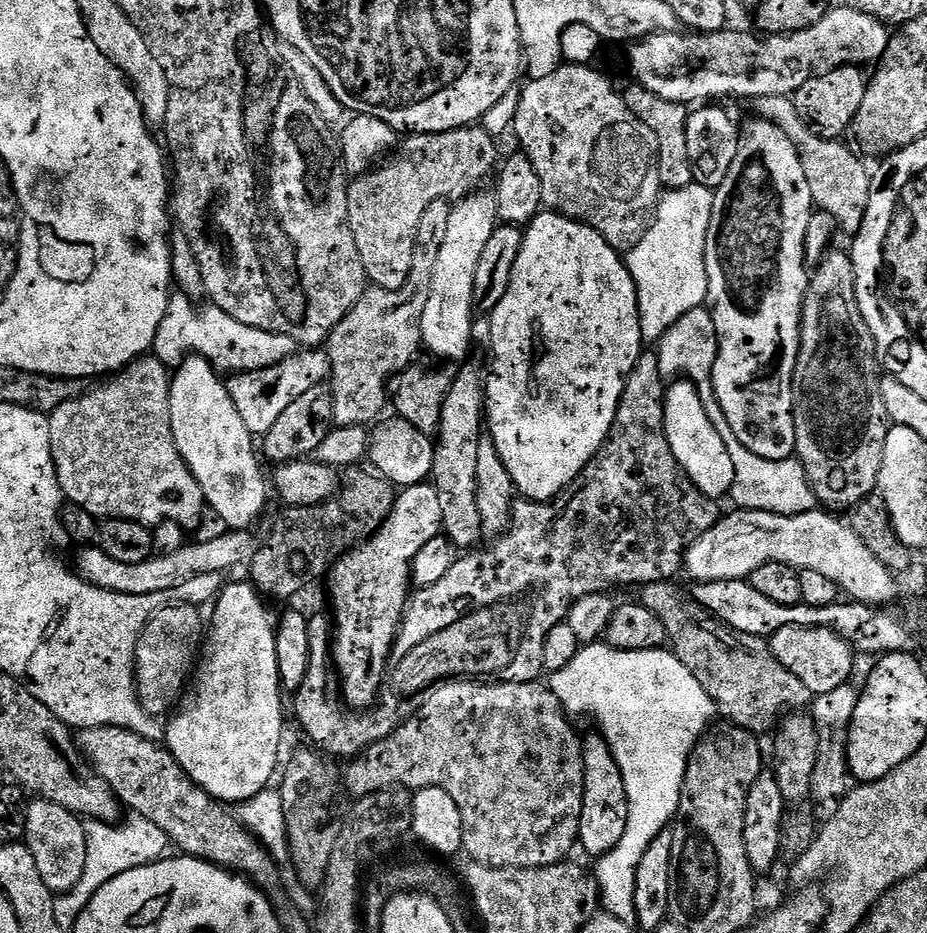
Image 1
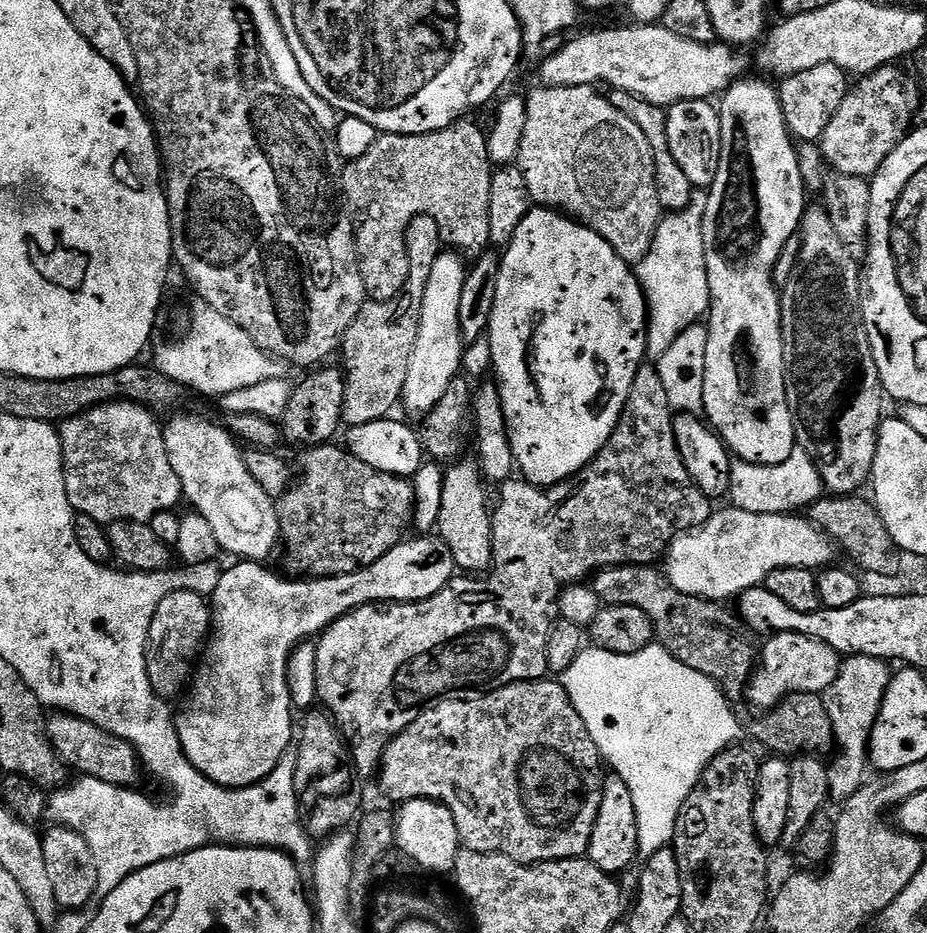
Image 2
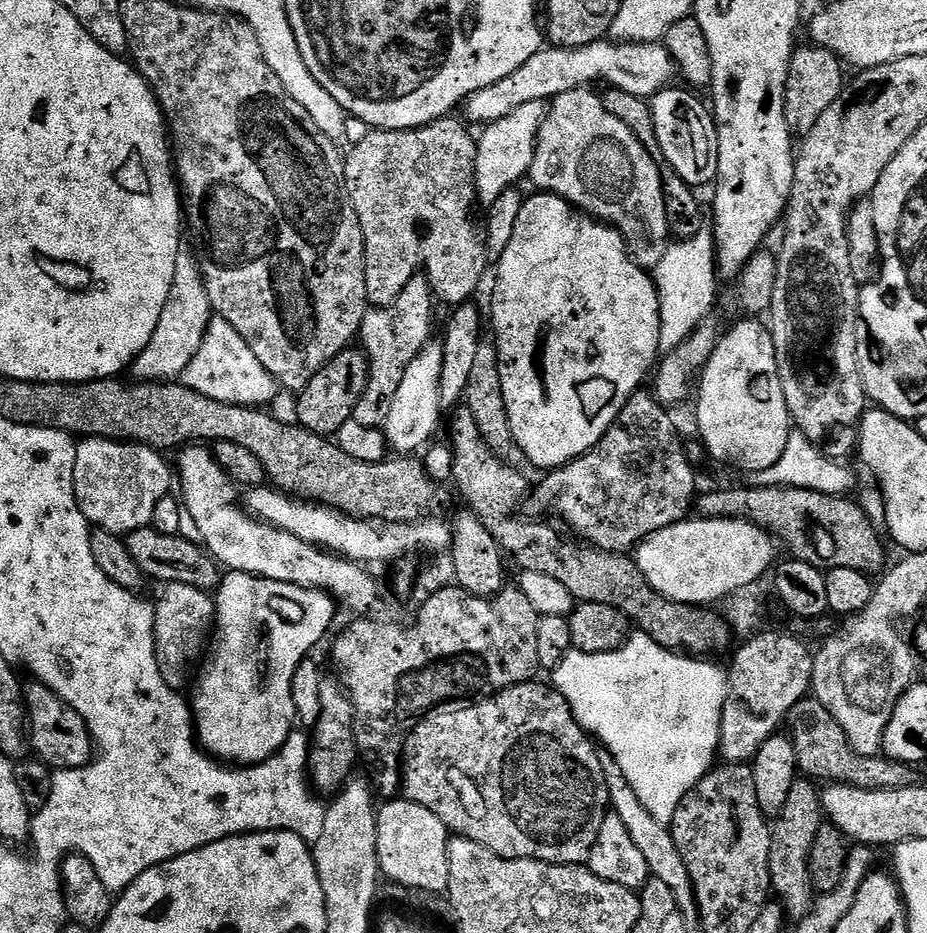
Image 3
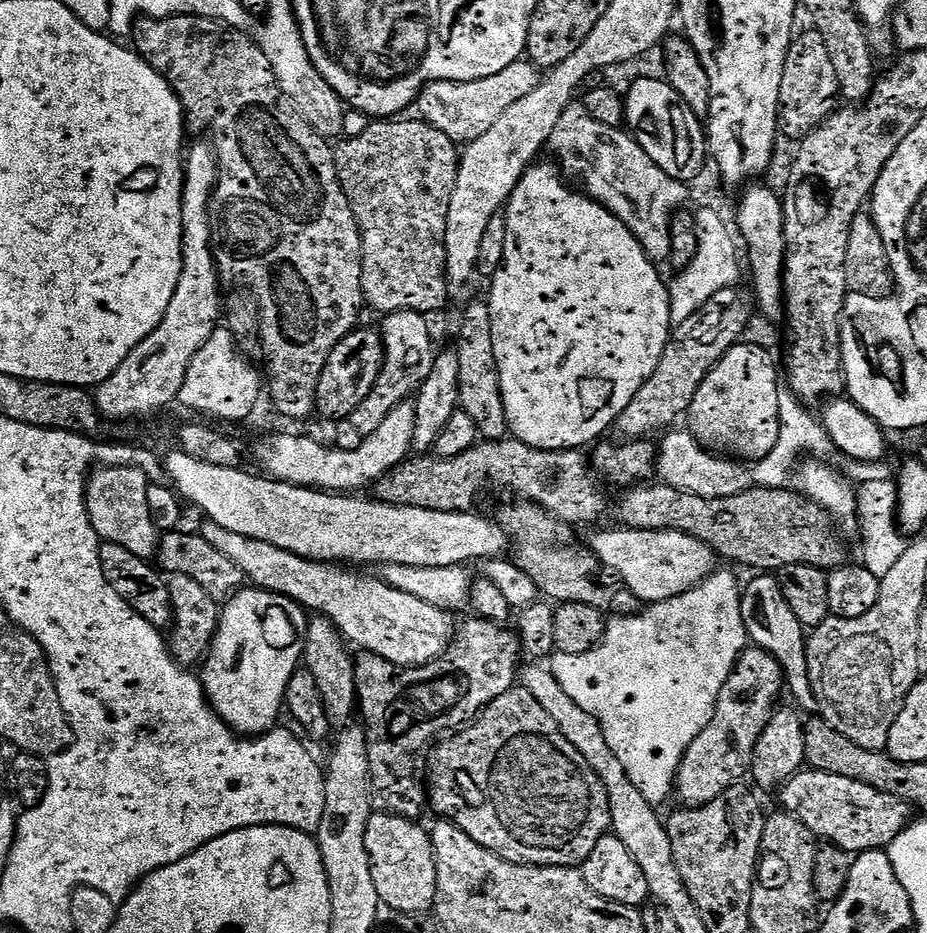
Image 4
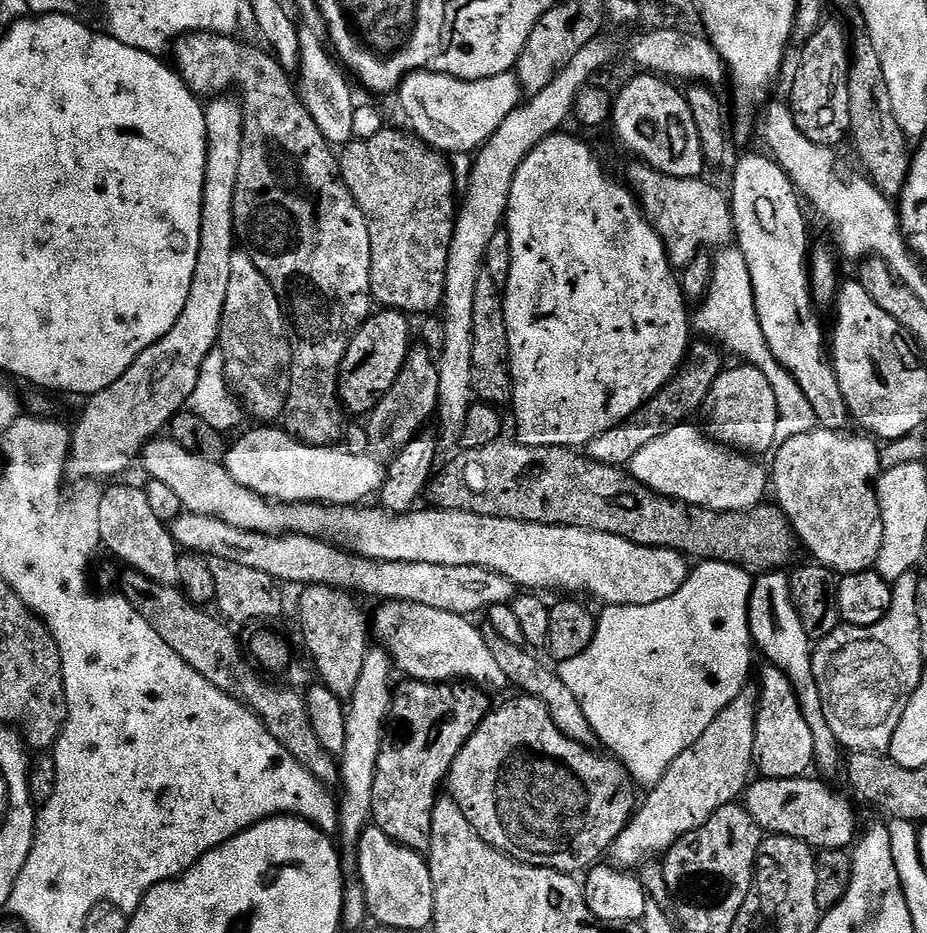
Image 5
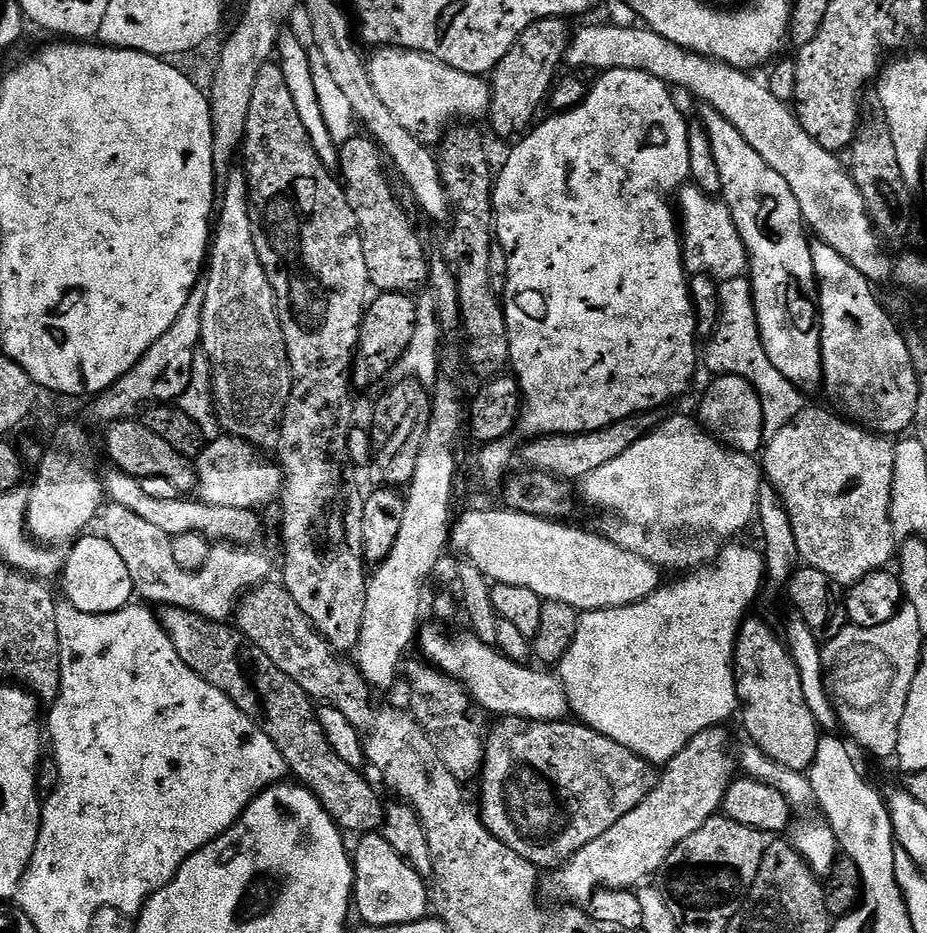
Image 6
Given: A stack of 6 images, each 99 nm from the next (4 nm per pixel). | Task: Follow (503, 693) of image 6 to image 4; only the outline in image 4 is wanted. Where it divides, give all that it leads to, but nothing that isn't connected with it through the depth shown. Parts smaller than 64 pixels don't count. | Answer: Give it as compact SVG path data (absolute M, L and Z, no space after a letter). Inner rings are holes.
M218 524L205 525L202 534L206 542L222 550L255 587L296 600L309 613L327 616L349 645L386 658L398 668L416 668L437 660L454 639L453 617L449 613L422 602L422 598L414 598L414 594L402 594L402 590L386 586L375 575L359 576L356 570L343 572L343 567L335 563L307 560L270 542L234 534Z

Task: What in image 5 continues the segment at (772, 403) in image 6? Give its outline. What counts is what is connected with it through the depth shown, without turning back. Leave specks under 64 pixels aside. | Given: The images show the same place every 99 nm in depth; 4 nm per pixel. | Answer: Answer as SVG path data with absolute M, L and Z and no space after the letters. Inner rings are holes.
M725 246L719 249L715 253L711 272L707 295L696 308L697 312L696 309L694 312L695 331L697 328L704 335L701 337L715 342L725 353L728 351L741 356L739 359L743 363L766 374L766 382L770 382L774 390L774 402L778 406L777 441L783 442L812 431L817 427L816 415L806 394L802 394L798 382L794 382L790 373L776 361L774 354L770 354L770 346L766 346L766 334L762 334L762 322L758 322L758 310L754 306L754 286L750 282L750 270L739 247Z

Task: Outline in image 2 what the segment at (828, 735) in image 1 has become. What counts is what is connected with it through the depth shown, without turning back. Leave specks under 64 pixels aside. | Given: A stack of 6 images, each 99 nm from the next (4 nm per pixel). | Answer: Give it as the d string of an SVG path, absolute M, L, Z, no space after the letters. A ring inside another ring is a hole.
M849 656L841 663L838 678L834 678L832 685L822 694L826 714L830 714L834 753L836 752L836 757L828 764L828 795L833 801L848 800L869 779L868 743L894 675L893 669L888 668L891 667L887 660Z

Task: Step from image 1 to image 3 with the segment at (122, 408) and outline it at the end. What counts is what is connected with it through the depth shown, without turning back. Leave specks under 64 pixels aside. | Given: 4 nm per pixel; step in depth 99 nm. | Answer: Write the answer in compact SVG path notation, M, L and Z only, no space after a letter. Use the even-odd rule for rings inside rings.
M97 436L81 439L76 445L76 461L74 462L74 494L82 514L88 519L89 525L113 532L123 537L129 532L146 528L154 518L154 506L169 495L174 484L174 476L168 473L168 464L161 453L145 444L134 444L125 439L107 440Z

